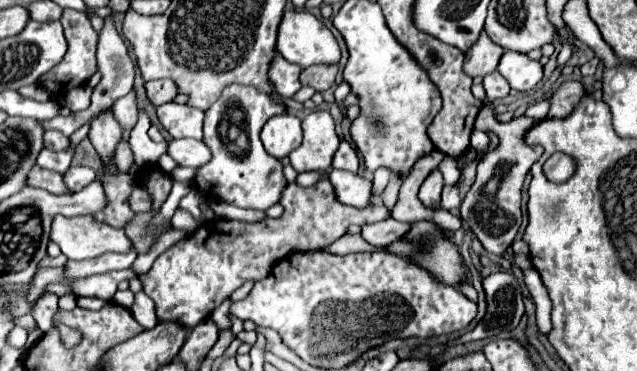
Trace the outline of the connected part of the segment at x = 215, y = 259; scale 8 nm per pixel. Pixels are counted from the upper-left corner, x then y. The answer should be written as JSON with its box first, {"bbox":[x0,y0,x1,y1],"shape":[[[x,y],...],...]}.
{"bbox":[140,180,390,328],"shape":[[[320,180],[310,188],[288,184],[282,190],[280,204],[284,206],[280,218],[264,218],[262,222],[252,224],[214,218],[198,226],[190,238],[184,238],[162,252],[154,260],[152,270],[140,276],[144,292],[156,302],[158,320],[174,320],[186,324],[186,328],[194,328],[246,280],[256,282],[266,278],[274,260],[296,250],[324,250],[346,234],[348,226],[364,226],[390,216],[390,210],[384,204],[360,210],[338,202],[330,180]]]}

